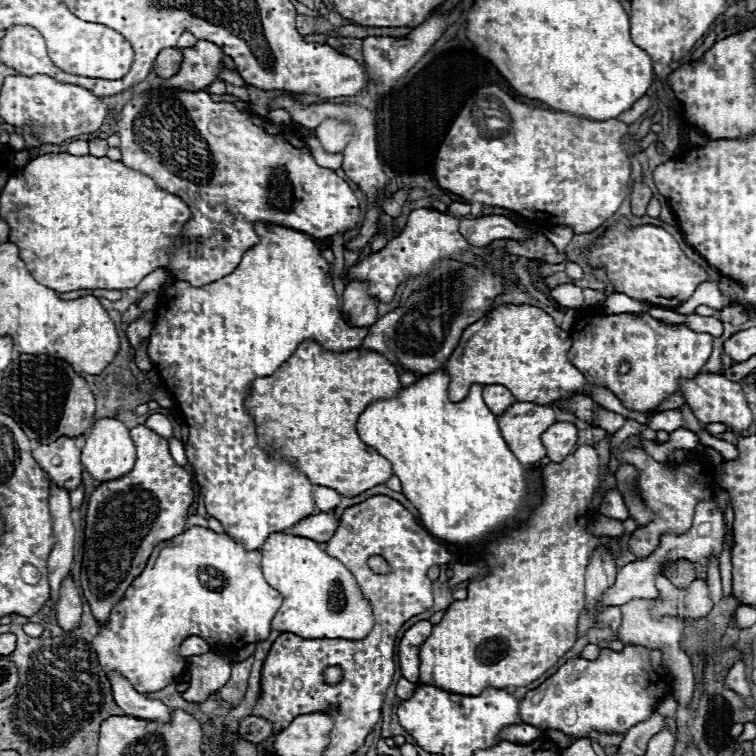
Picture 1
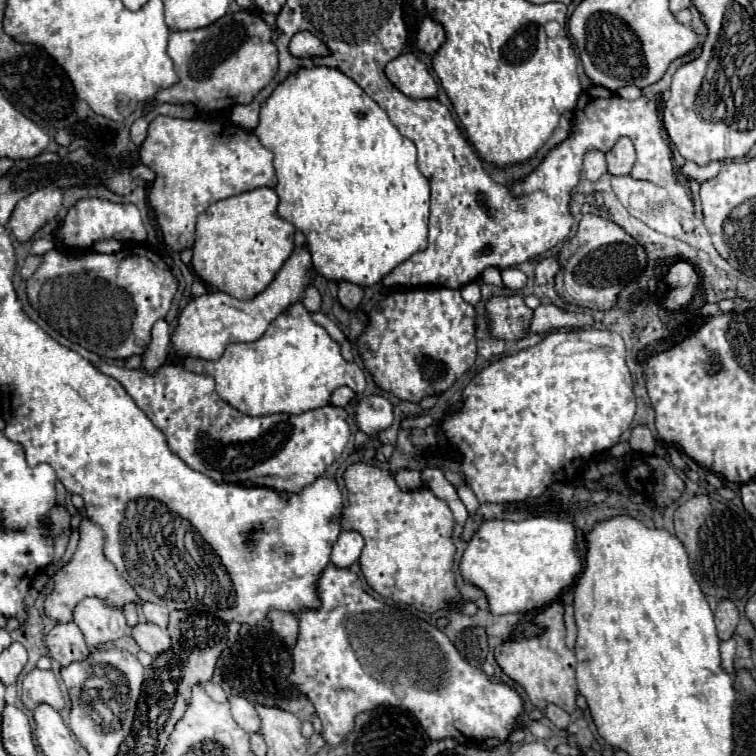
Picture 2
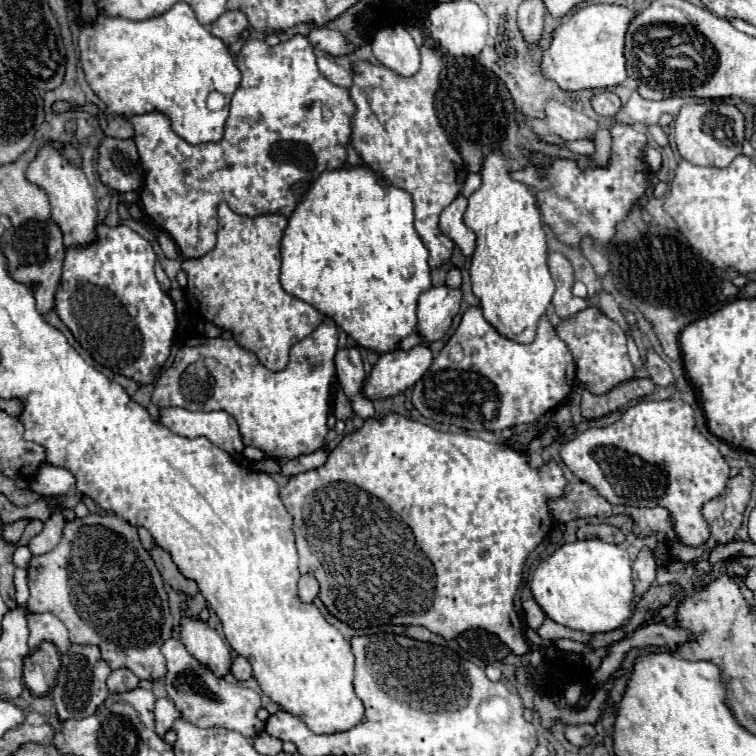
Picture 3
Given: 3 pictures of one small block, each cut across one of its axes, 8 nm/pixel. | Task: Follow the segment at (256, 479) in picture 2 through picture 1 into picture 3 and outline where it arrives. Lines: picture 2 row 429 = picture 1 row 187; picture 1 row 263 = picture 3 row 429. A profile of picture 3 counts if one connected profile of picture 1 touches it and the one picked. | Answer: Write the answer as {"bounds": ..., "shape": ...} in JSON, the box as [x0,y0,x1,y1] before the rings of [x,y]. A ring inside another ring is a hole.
{"bounds":[160,408,244,454],"shape":[[[160,408],[160,422],[174,434],[204,436],[228,454],[240,454],[244,442],[238,422],[228,412],[190,412],[184,408]]]}

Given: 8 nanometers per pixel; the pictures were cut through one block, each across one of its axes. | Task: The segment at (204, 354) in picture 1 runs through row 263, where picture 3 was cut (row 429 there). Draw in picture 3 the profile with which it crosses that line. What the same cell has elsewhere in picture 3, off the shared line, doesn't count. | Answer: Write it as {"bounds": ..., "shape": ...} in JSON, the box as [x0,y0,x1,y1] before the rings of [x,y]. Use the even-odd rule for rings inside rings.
{"bounds":[152,318,338,458],"shape":[[[326,318],[310,336],[300,340],[290,350],[290,362],[284,370],[268,370],[254,352],[242,348],[236,340],[210,338],[200,346],[182,346],[174,358],[174,364],[156,380],[152,402],[160,408],[180,406],[188,410],[224,410],[232,414],[240,426],[246,446],[264,450],[270,458],[298,458],[310,454],[324,444],[328,434],[326,418],[330,408],[330,388],[334,382],[334,354],[338,346],[336,322]]]}

